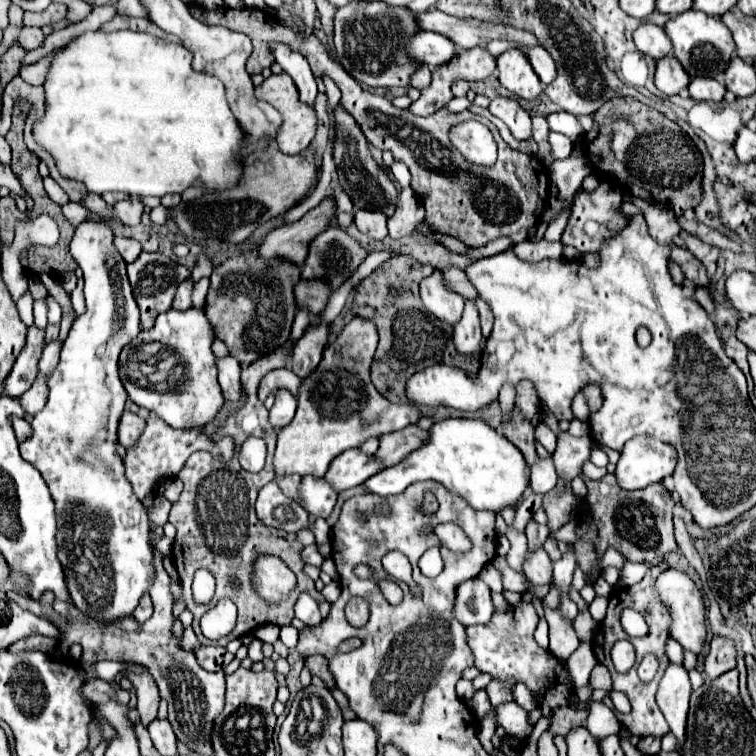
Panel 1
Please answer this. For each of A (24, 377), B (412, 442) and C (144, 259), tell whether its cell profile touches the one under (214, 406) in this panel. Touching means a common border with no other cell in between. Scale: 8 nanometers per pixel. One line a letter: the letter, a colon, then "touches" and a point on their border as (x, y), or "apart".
A: apart
B: apart
C: touches (155, 319)

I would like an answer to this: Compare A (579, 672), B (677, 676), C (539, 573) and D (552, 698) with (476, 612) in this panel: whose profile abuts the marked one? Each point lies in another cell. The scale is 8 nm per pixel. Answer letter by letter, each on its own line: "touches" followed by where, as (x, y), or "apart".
A: apart
B: apart
C: apart
D: touches (482, 623)

